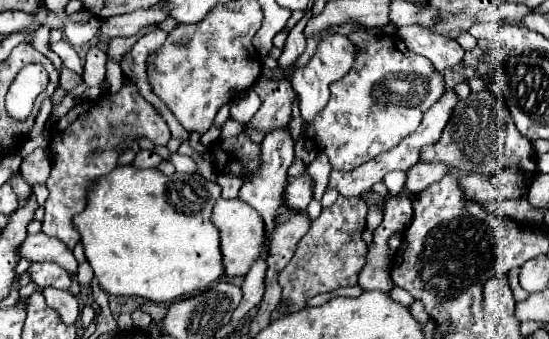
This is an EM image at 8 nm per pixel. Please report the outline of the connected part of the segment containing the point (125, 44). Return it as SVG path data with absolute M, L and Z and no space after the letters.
M157 24L149 25L140 30L136 35L126 38L115 38L109 42L108 56L119 64L121 57L128 53L137 39L157 29Z

